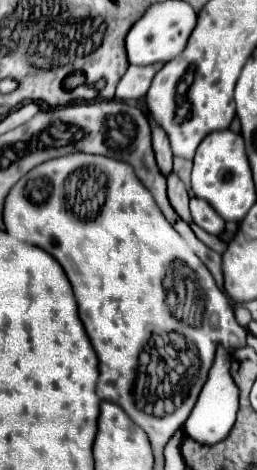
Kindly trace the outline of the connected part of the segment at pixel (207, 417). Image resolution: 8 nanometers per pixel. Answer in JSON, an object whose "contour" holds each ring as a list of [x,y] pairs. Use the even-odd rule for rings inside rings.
{"contour":[[[218,347],[214,365],[208,373],[208,381],[206,381],[204,389],[200,391],[194,411],[190,413],[190,417],[184,423],[184,431],[188,437],[192,437],[194,441],[198,441],[202,445],[214,445],[228,437],[228,433],[236,421],[236,413],[238,413],[238,387],[230,375],[230,353],[224,347]]]}

